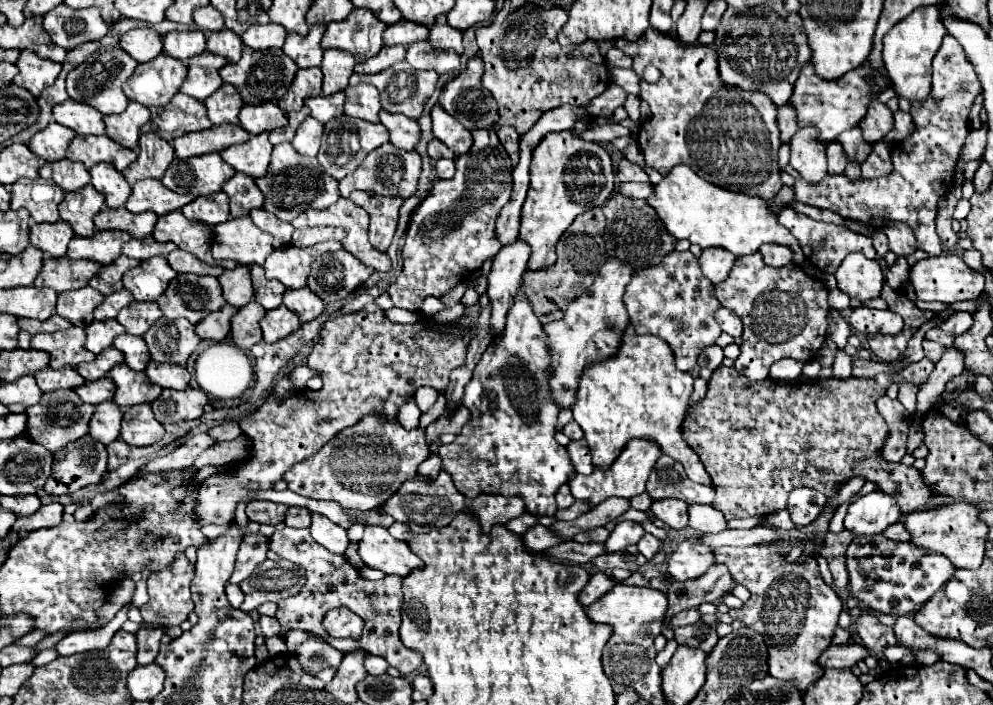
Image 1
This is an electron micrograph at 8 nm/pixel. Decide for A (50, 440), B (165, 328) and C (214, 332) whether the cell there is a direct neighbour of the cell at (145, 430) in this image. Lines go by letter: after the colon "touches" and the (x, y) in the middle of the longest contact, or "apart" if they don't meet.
A: apart
B: apart
C: apart

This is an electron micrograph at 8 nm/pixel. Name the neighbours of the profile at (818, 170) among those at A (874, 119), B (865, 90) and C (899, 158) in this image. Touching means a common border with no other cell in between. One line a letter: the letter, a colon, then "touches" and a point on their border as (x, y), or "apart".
A: apart
B: touches (817, 133)
C: touches (813, 183)

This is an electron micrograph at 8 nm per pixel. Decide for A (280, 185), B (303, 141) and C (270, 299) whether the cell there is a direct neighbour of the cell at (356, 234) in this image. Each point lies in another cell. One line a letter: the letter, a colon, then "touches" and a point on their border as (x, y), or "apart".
A: touches (316, 208)
B: apart
C: apart

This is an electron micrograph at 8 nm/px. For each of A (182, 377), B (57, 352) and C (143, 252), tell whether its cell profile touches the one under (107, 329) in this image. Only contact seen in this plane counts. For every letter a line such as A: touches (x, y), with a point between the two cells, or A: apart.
A: apart
B: touches (85, 345)
C: apart

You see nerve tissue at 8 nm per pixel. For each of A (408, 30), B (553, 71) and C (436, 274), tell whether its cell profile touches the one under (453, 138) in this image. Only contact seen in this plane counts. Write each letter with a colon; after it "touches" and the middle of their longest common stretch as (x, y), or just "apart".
A: apart
B: apart
C: touches (470, 146)

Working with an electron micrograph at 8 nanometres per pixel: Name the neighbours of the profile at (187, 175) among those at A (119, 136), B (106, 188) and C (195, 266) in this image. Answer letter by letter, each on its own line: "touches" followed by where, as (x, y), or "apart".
A: apart
B: apart
C: apart

